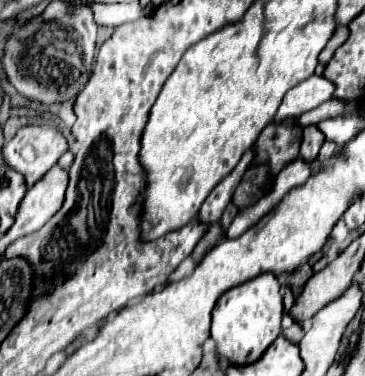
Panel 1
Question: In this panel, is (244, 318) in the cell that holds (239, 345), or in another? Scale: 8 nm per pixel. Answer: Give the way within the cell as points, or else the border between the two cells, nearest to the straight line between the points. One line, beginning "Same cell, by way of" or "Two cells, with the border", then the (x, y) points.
Same cell, by way of (252, 329)

